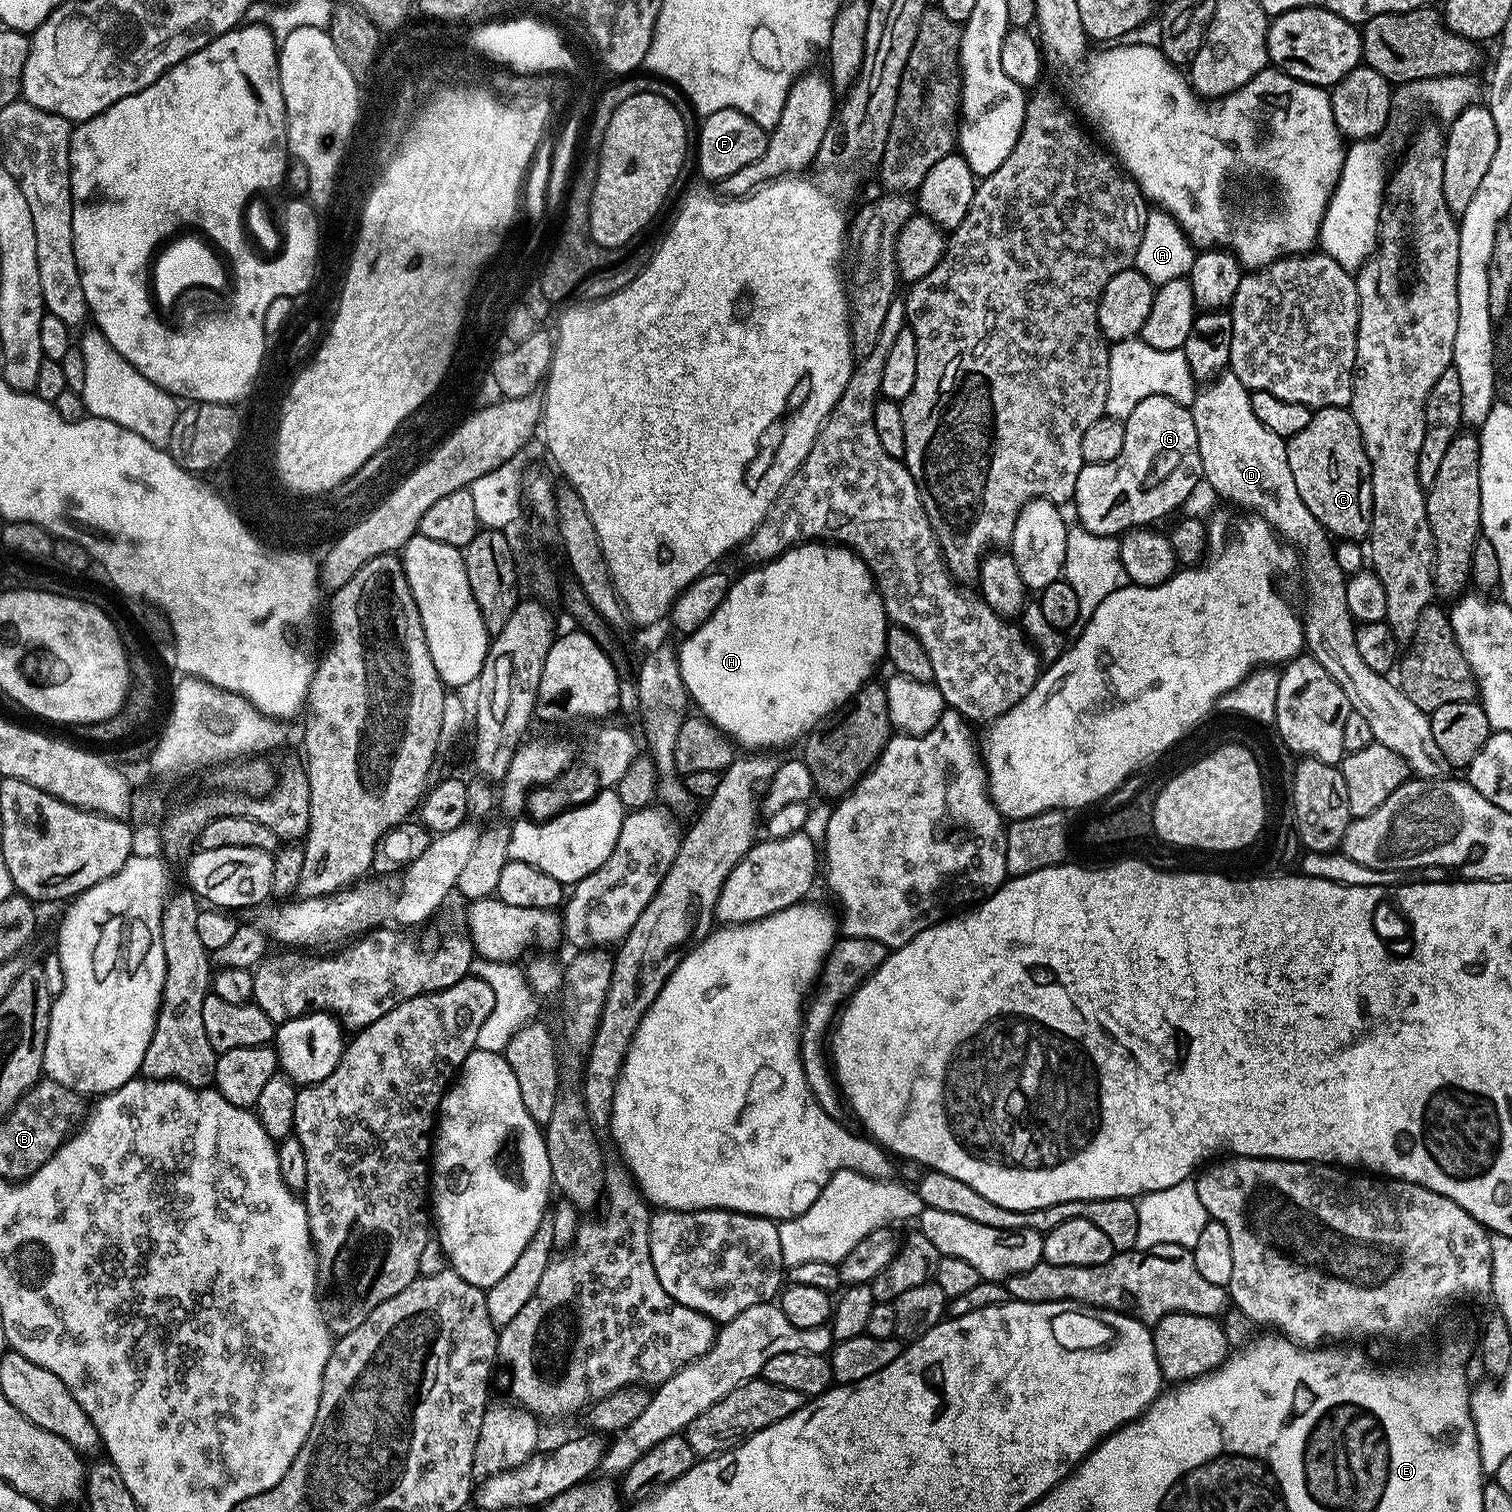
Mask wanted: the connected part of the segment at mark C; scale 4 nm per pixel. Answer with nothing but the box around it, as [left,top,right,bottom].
[1286,407,1372,542]

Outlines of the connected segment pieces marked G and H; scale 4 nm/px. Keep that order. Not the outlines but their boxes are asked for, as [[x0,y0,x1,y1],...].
[[1074,396,1204,537],[678,542,890,750]]

